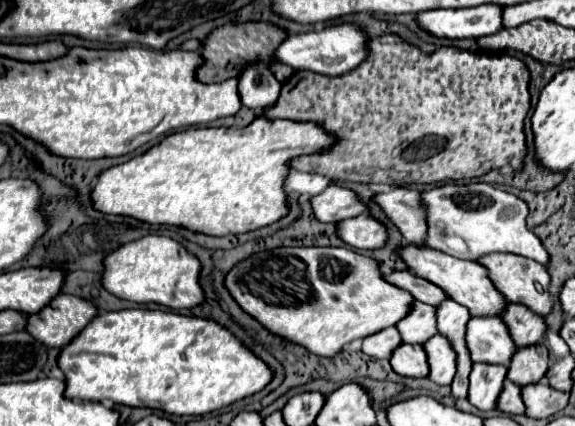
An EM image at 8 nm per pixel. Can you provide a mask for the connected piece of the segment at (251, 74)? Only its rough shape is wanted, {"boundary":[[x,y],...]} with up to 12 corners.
{"boundary":[[245,68],[239,96],[251,110],[273,106],[281,87],[263,68]]}

